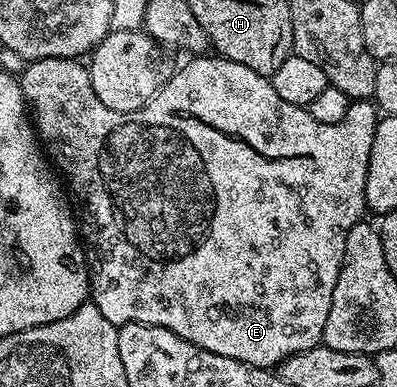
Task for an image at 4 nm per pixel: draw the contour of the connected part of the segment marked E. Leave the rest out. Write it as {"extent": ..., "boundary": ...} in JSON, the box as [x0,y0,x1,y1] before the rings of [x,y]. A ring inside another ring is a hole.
{"extent":[21,56,380,368],"boundary":[[[222,56],[207,57],[192,57],[187,60],[191,62],[185,63],[180,70],[178,67],[155,96],[139,110],[117,112],[113,108],[105,108],[105,104],[97,100],[97,92],[93,92],[90,69],[75,58],[28,61],[21,75],[23,99],[27,101],[37,137],[48,159],[64,179],[68,178],[65,186],[77,207],[77,226],[82,241],[89,247],[85,254],[89,263],[89,298],[101,316],[117,328],[127,322],[163,326],[209,352],[217,352],[217,356],[229,356],[250,366],[271,368],[323,341],[333,288],[337,284],[339,269],[343,267],[345,236],[349,236],[349,228],[358,224],[367,210],[365,180],[375,125],[380,115],[374,101],[355,100],[348,105],[345,120],[337,124],[321,124],[310,109],[281,100],[270,77]]]}

